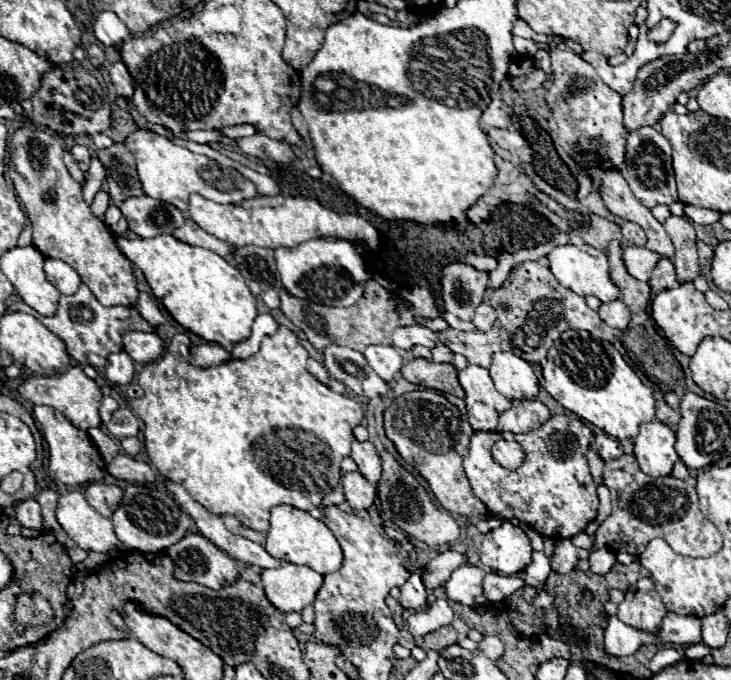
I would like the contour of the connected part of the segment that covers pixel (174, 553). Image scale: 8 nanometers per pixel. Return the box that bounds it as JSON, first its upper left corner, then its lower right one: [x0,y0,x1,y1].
[166,534,238,590]

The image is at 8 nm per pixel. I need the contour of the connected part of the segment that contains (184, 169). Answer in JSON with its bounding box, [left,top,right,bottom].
[124,130,258,212]

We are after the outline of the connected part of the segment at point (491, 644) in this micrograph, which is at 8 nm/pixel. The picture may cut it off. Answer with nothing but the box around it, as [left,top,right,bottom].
[478,636,504,660]

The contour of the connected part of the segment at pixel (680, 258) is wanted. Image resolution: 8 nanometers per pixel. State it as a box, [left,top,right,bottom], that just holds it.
[664,216,700,282]

